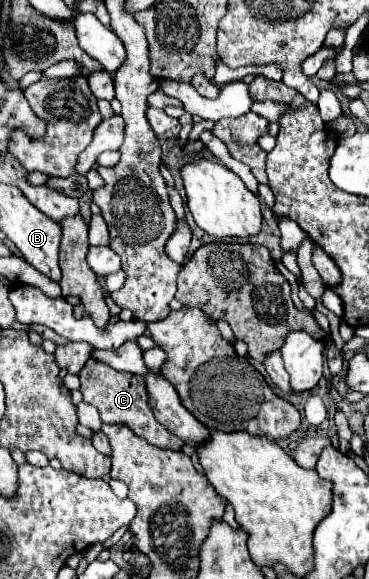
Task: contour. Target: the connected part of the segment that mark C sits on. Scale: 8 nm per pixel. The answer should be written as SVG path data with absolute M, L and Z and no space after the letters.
M89 358L83 370L79 372L81 378L81 394L83 402L95 406L101 412L101 420L107 424L127 424L137 436L145 438L149 444L155 444L159 448L169 448L169 450L181 450L185 444L177 436L171 436L163 424L159 424L153 416L153 410L149 406L147 398L147 388L143 376L131 376L129 372L117 372L105 362L99 362L95 358Z

